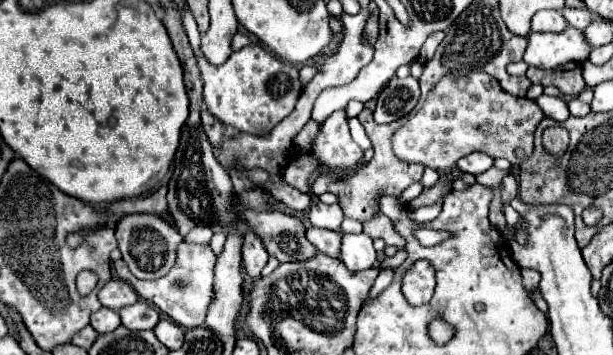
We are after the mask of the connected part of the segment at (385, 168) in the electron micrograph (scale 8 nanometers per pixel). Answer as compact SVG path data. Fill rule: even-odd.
M368 107L362 109L362 113L358 115L360 123L366 129L368 139L372 141L374 147L374 157L360 167L356 173L352 173L352 177L342 179L342 183L338 181L338 177L332 177L330 173L322 173L320 177L316 177L316 181L312 183L312 193L314 195L322 195L322 191L330 191L334 195L338 195L338 205L342 207L344 215L350 219L356 219L360 223L372 219L374 215L380 215L380 197L382 195L392 195L392 197L400 197L402 191L406 187L410 187L414 181L422 179L424 167L420 163L402 163L402 159L398 159L392 151L392 137L386 137L386 125L378 125L372 119L372 111ZM342 187L342 189L340 189Z

